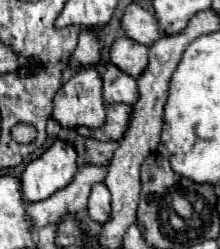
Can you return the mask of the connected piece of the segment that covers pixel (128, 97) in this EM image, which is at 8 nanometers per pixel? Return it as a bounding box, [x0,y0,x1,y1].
[103,63,139,105]

